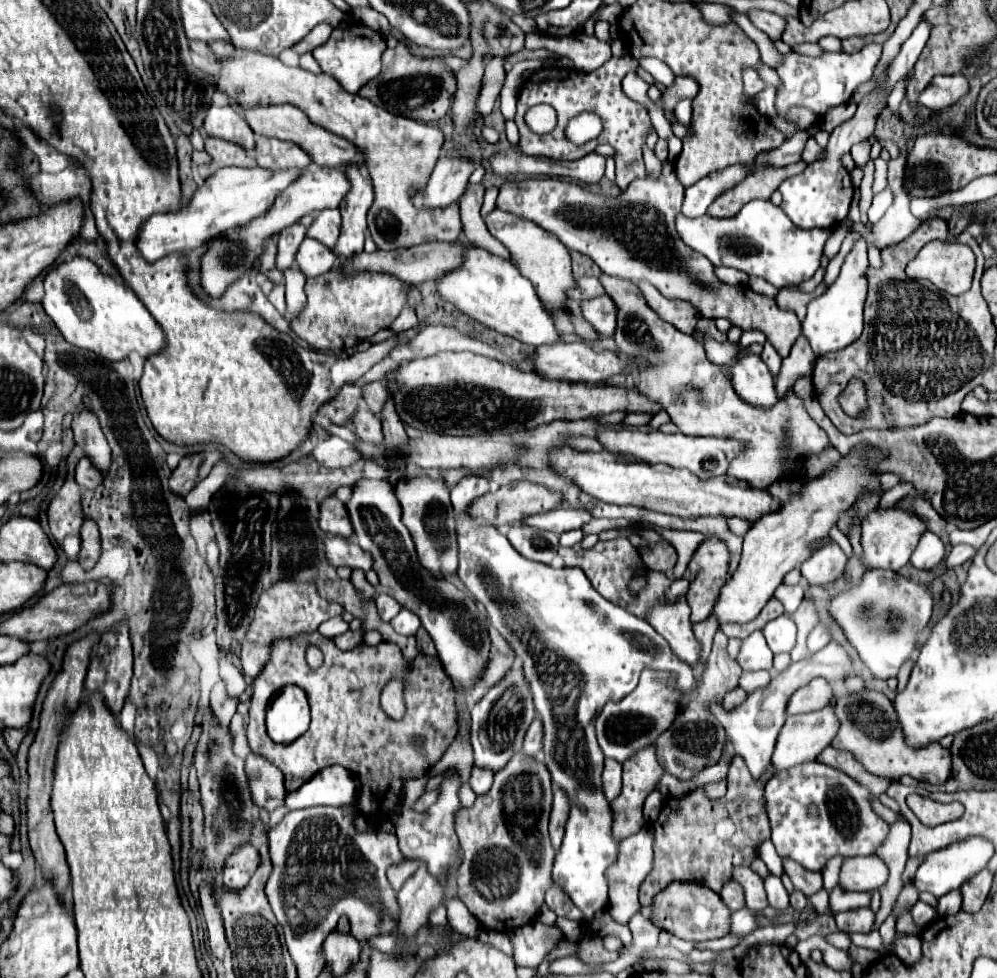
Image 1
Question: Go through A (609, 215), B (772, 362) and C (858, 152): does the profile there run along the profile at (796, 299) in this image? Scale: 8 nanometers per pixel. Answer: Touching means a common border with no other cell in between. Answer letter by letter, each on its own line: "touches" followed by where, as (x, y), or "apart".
A: touches (787, 309)
B: apart
C: apart

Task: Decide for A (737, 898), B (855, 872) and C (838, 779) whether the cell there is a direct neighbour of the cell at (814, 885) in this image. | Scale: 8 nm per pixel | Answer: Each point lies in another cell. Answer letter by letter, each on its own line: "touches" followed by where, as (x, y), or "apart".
A: apart
B: apart
C: touches (801, 865)

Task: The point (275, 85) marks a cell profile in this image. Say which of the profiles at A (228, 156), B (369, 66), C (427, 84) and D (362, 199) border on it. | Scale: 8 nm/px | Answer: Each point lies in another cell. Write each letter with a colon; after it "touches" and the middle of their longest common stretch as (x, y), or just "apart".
A: apart
B: touches (338, 83)
C: touches (393, 113)
D: touches (372, 200)

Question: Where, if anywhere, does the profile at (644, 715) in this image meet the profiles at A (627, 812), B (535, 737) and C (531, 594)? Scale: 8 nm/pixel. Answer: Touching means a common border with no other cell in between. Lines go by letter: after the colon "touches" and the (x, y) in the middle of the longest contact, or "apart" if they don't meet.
A: touches (637, 751)
B: apart
C: touches (627, 695)

